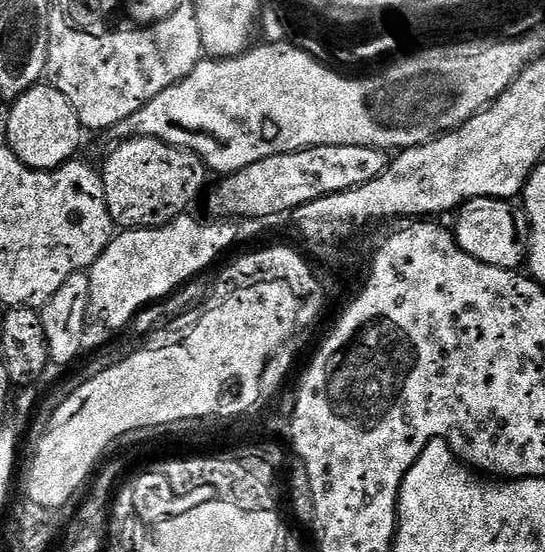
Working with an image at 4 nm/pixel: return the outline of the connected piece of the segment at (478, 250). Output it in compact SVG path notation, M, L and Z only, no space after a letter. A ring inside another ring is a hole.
M477 197L465 202L456 214L458 247L491 267L520 270L529 256L529 217L524 208L513 205L512 200L500 201L498 197Z

